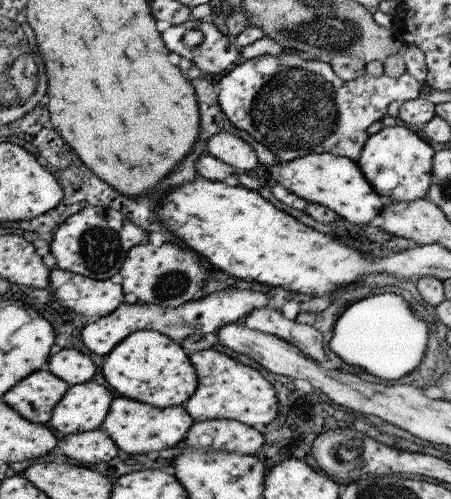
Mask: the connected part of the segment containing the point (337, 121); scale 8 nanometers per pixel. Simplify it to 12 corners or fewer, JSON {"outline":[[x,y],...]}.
{"outline":[[286,50],[221,78],[220,107],[281,162],[356,161],[422,83]]}

